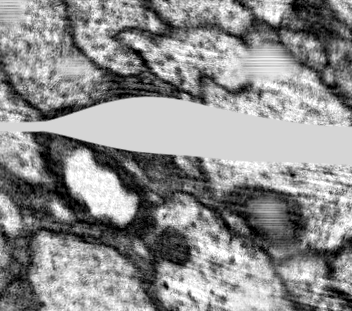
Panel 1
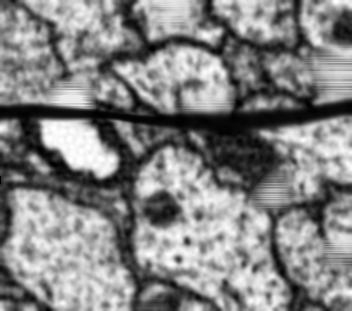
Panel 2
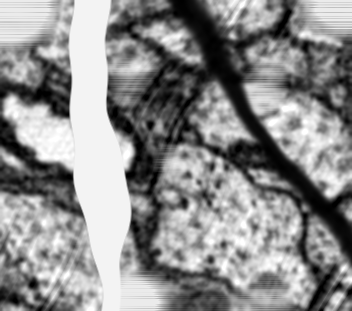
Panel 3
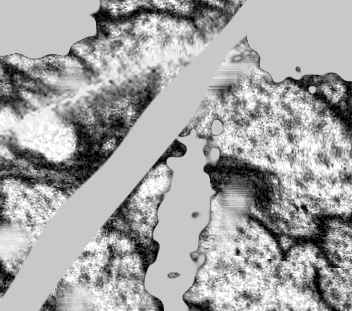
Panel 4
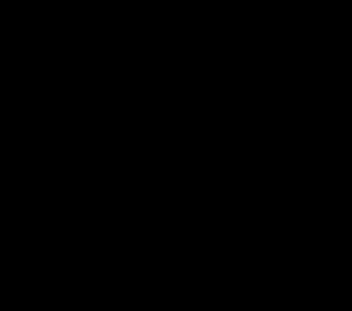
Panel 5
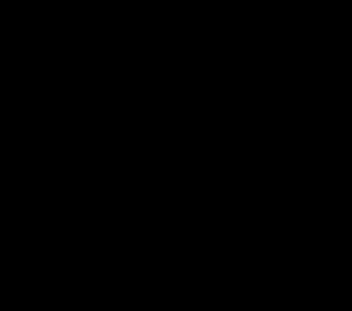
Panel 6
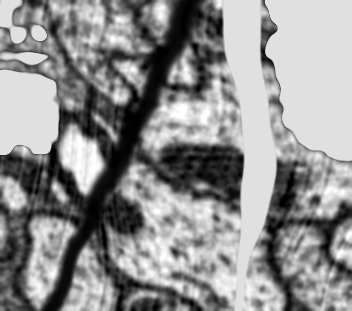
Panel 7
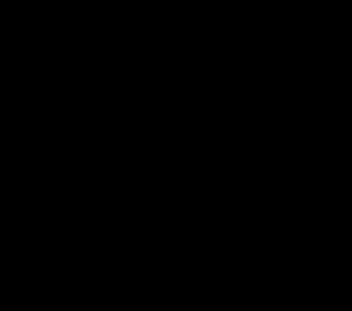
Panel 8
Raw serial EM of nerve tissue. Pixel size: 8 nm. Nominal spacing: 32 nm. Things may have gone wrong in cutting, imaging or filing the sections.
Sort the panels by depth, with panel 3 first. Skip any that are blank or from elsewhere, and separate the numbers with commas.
3, 4, 2, 7, 1

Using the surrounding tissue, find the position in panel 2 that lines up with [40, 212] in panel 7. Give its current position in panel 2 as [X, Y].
[21, 187]

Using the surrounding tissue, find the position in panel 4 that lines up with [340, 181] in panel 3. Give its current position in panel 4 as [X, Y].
[346, 193]

